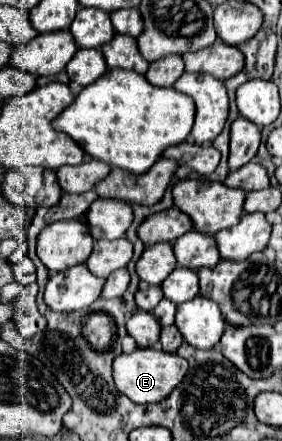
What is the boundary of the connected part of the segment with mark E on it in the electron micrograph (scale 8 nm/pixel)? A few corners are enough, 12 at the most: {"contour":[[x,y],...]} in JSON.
{"contour":[[136,349],[114,359],[114,383],[134,403],[158,403],[184,379],[176,353]]}

